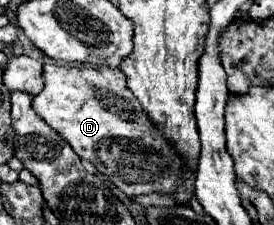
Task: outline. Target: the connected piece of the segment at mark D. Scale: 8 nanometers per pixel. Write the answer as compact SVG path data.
M45 64L43 82L45 88L31 104L35 114L57 130L75 154L93 162L99 172L109 176L123 194L163 194L175 190L183 160L171 150L167 138L151 126L151 120L143 116L141 104L125 86L125 76L119 68Z

